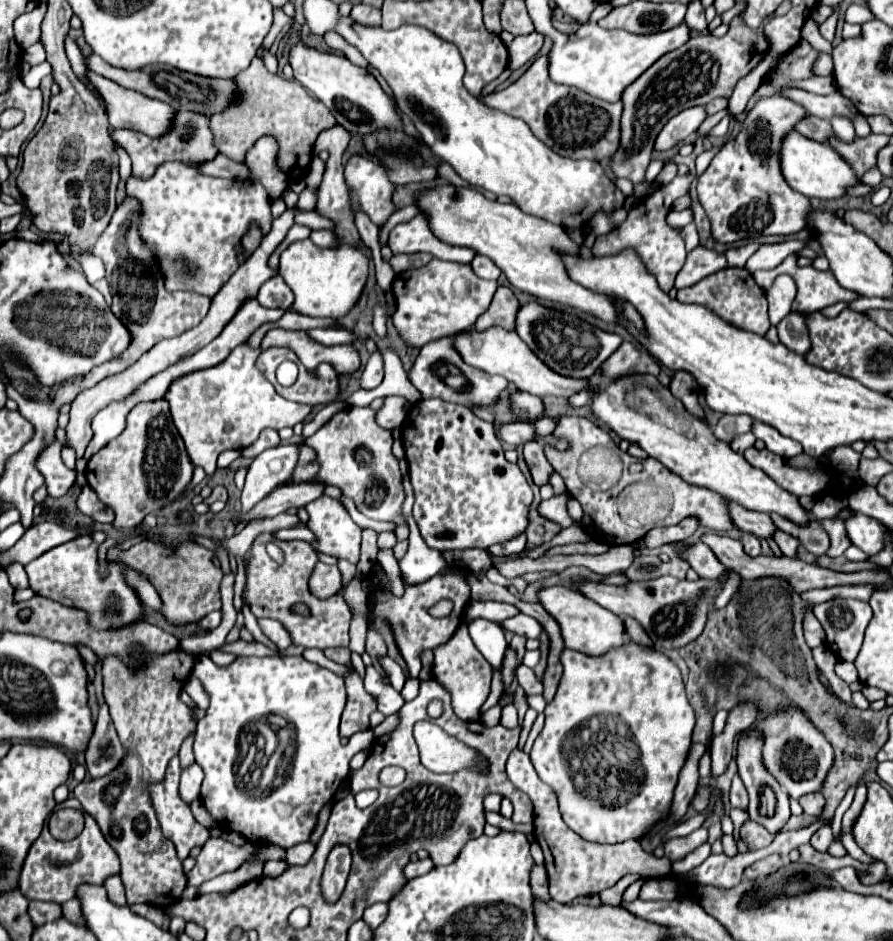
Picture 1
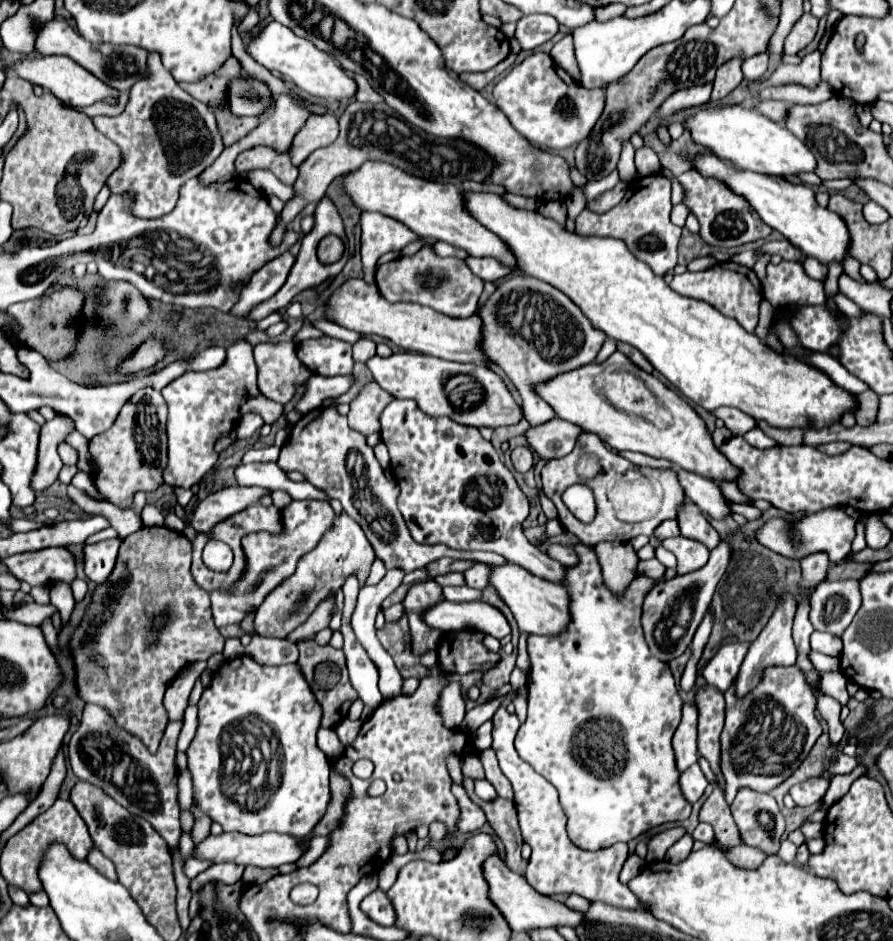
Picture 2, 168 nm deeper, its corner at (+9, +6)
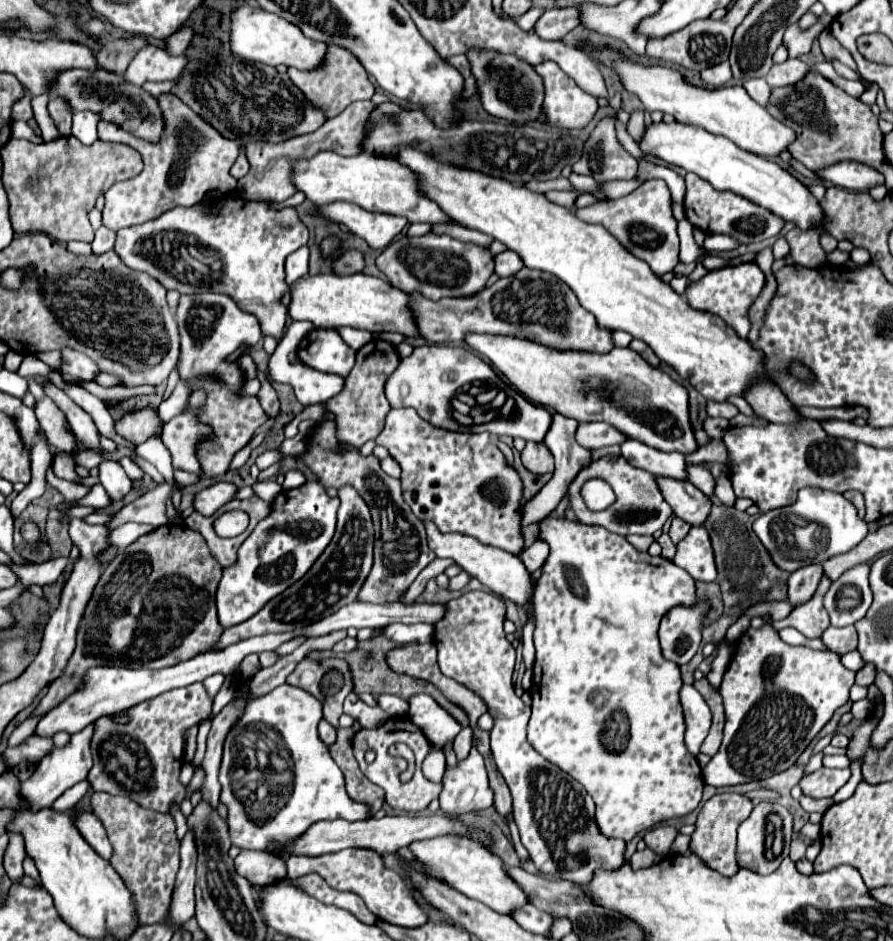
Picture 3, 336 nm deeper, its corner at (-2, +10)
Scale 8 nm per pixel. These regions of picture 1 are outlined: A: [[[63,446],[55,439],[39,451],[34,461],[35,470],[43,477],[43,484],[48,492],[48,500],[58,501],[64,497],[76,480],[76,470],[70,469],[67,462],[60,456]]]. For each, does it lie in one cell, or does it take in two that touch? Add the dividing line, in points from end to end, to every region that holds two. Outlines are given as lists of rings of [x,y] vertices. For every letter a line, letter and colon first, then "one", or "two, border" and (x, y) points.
A: one

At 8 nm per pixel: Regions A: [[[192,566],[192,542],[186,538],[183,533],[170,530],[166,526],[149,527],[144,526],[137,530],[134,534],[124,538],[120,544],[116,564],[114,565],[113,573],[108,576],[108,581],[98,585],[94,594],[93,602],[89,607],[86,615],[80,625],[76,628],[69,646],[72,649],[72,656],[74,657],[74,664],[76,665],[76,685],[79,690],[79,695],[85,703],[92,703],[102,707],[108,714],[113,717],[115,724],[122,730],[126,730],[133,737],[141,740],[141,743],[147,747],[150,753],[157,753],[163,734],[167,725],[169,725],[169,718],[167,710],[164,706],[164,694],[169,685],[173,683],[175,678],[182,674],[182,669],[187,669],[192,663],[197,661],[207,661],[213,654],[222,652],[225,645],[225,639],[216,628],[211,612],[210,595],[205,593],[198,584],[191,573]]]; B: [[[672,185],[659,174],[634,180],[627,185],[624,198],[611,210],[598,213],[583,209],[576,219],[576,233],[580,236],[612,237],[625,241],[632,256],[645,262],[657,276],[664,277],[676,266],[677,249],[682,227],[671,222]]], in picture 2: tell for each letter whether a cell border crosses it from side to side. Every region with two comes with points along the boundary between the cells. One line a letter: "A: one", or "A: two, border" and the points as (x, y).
A: one
B: one

